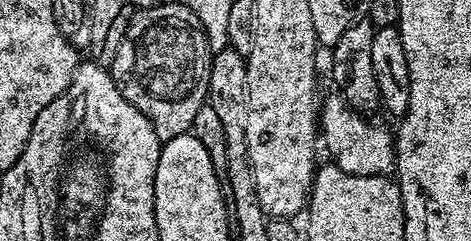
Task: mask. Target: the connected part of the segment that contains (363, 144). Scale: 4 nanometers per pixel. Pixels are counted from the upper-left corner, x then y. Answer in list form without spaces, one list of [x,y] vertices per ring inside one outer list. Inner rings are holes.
[[[338,94],[322,97],[321,109],[317,114],[317,126],[321,131],[321,144],[327,147],[330,163],[336,164],[341,170],[345,170],[354,176],[387,176],[395,170],[395,142],[392,133],[386,132],[379,124],[374,124],[374,119],[360,114]]]

